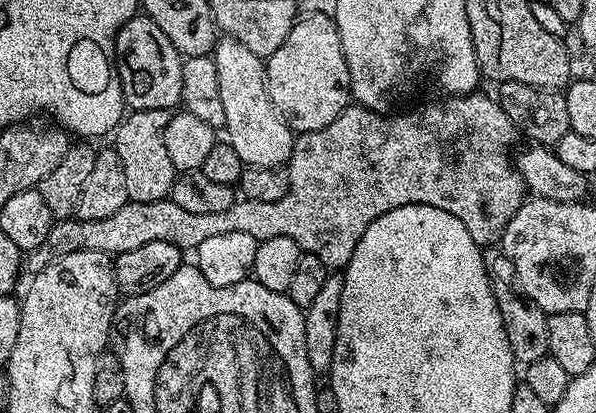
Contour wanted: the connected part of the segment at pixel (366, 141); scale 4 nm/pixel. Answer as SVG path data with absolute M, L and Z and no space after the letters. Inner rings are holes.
M476 90L468 94L468 96L447 96L446 98L439 98L443 100L431 100L428 104L423 104L420 108L413 109L412 112L403 112L400 116L395 117L382 112L372 112L369 108L349 106L336 120L329 122L329 126L325 126L316 132L298 133L295 137L291 159L285 165L289 174L289 194L285 194L285 198L281 198L277 202L253 202L252 200L239 198L236 199L233 206L229 206L229 210L221 210L221 214L189 214L189 210L181 210L181 206L177 206L168 198L166 200L158 200L157 202L137 202L136 204L129 202L125 206L121 206L121 210L117 210L117 214L109 214L107 218L97 218L96 220L81 220L78 218L56 219L52 223L51 232L47 236L47 242L26 257L26 271L28 268L28 273L34 274L40 272L44 266L51 263L54 257L64 256L70 252L118 254L125 250L137 250L137 246L145 246L148 242L169 242L181 250L194 250L201 246L201 242L206 242L208 238L214 238L216 234L233 234L234 232L237 234L253 234L253 238L257 241L277 238L278 236L288 236L293 238L293 242L297 242L300 250L317 254L317 258L321 258L321 262L328 270L342 270L346 268L349 258L353 258L353 250L357 250L357 242L361 242L361 234L365 234L365 230L369 230L369 226L377 217L389 210L393 210L397 206L409 206L410 204L437 206L437 210L446 210L448 214L453 214L453 218L461 218L461 223L465 225L465 230L469 230L469 234L473 234L473 238L480 246L494 245L502 237L505 226L513 218L513 214L517 214L517 210L523 204L525 185L521 174L515 168L512 157L510 155L507 157L507 147L514 142L515 136L517 137L516 126L509 118L509 114L505 114L505 110L501 110L498 99L491 97L490 100L489 97L482 96L481 93L482 91Z

